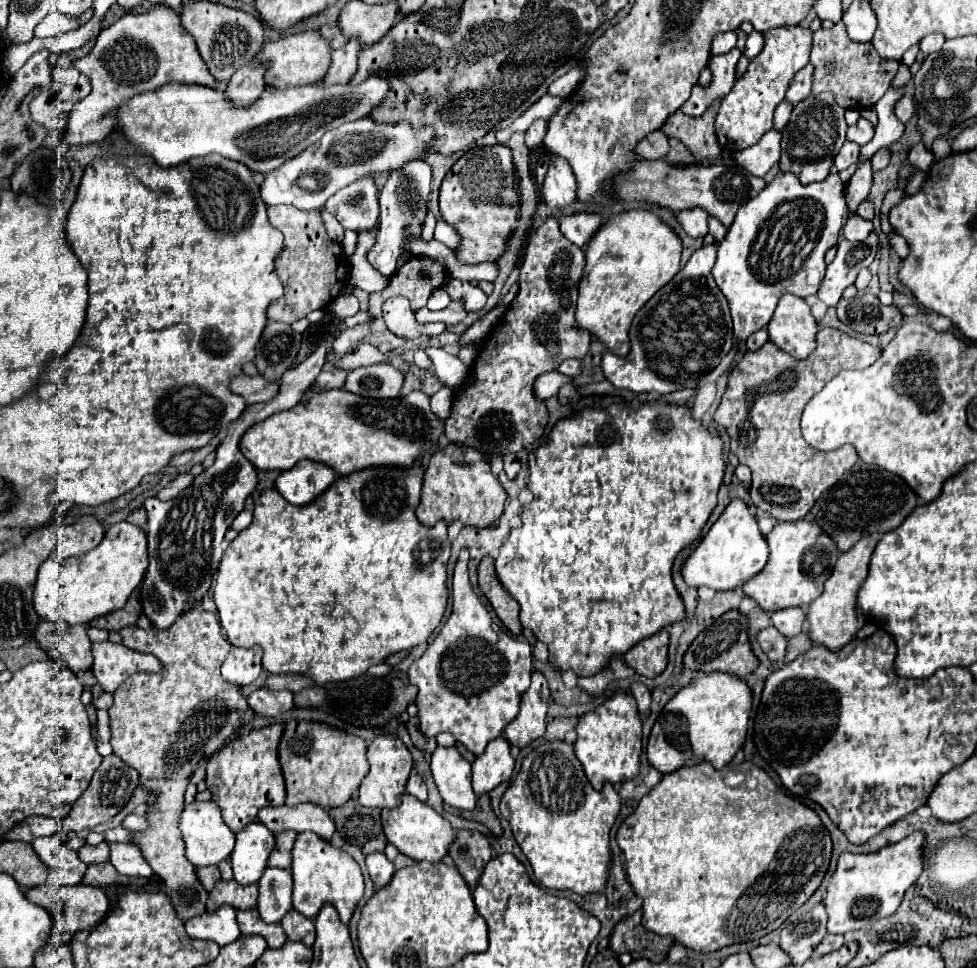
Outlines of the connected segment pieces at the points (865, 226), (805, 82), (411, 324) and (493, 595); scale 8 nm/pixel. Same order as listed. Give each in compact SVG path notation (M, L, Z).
M851 214L843 226L843 236L849 240L849 242L863 242L867 240L869 232L873 230L873 224L863 220L861 216L857 214Z
M807 64L805 68L801 68L795 74L795 78L791 80L791 86L787 90L787 96L785 96L785 100L789 104L795 106L795 104L799 104L801 100L805 100L811 94L811 76L813 76L813 66L811 64Z
M389 298L383 304L383 318L387 322L387 326L391 328L391 332L395 332L397 336L407 336L407 338L421 338L421 336L429 336L429 326L419 324L409 308L409 300L407 298Z
M485 556L479 564L479 588L493 606L495 614L499 620L515 634L521 634L521 624L519 624L519 604L503 590L503 586L497 580L493 558Z

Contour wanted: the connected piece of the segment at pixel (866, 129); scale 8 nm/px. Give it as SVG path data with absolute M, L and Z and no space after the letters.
M859 118L857 124L849 126L849 130L847 130L847 140L863 146L863 144L867 144L867 142L873 138L873 132L875 132L873 126L871 126L865 118Z

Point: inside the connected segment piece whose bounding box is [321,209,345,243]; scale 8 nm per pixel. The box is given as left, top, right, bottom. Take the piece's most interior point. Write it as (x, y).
(335, 231)

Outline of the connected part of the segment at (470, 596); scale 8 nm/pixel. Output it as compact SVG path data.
M461 550L453 574L453 590L451 590L453 612L449 620L443 624L437 638L433 640L433 644L427 648L427 652L409 668L409 682L419 688L415 704L419 708L421 732L427 738L435 738L441 732L449 732L467 750L471 750L475 756L481 756L485 746L497 736L501 736L505 726L519 714L521 696L531 684L533 666L531 666L529 644L511 638L507 630L493 624L491 614L481 604L479 596L473 592L469 584L467 562L469 562L469 552Z

